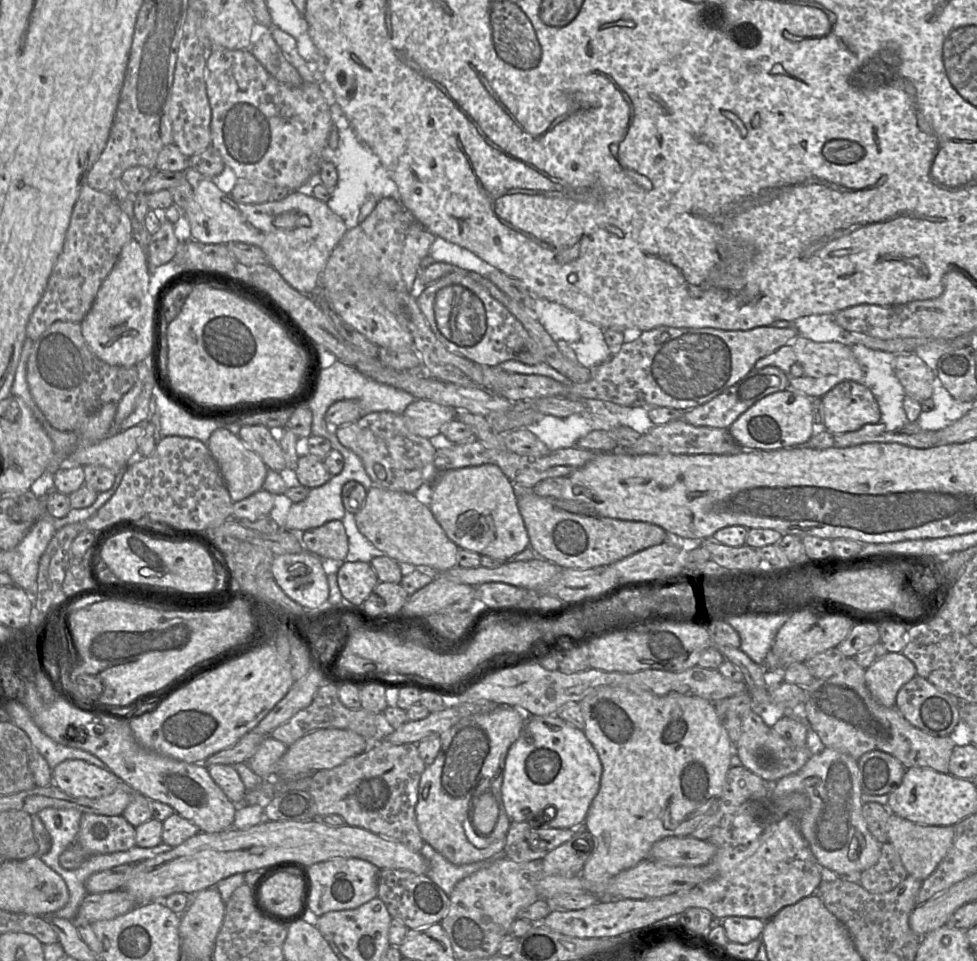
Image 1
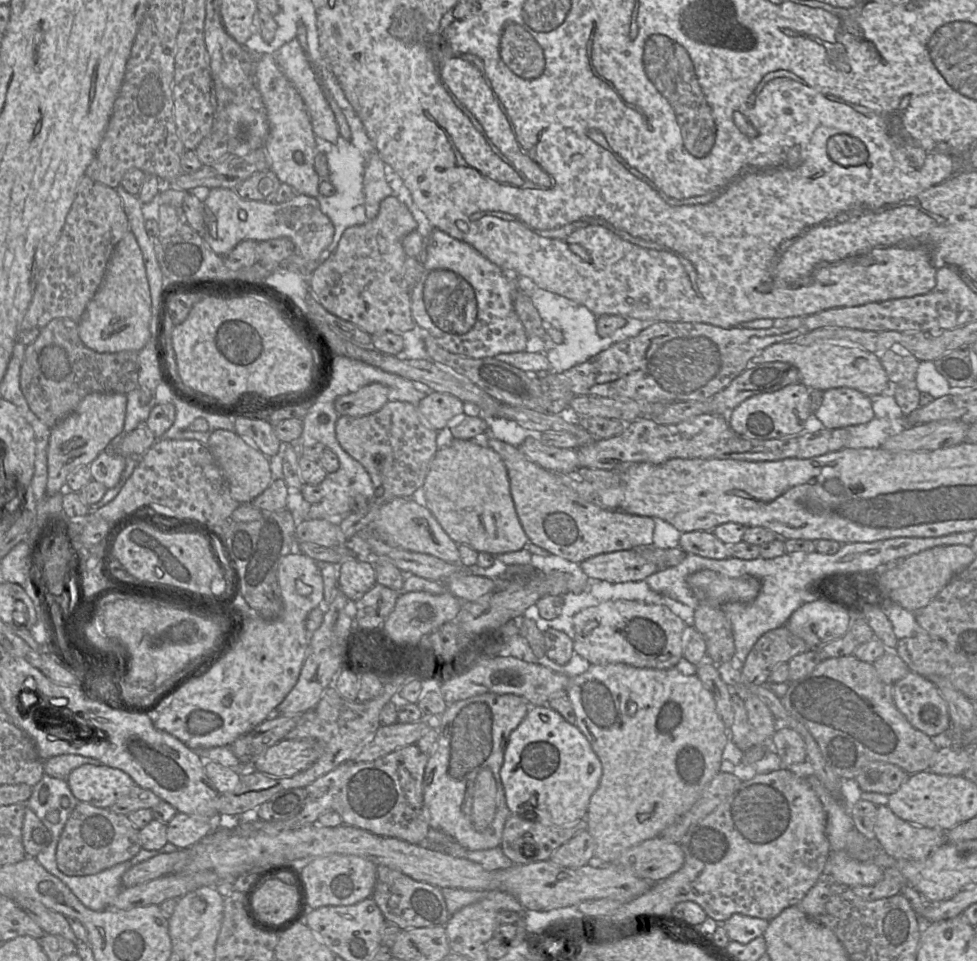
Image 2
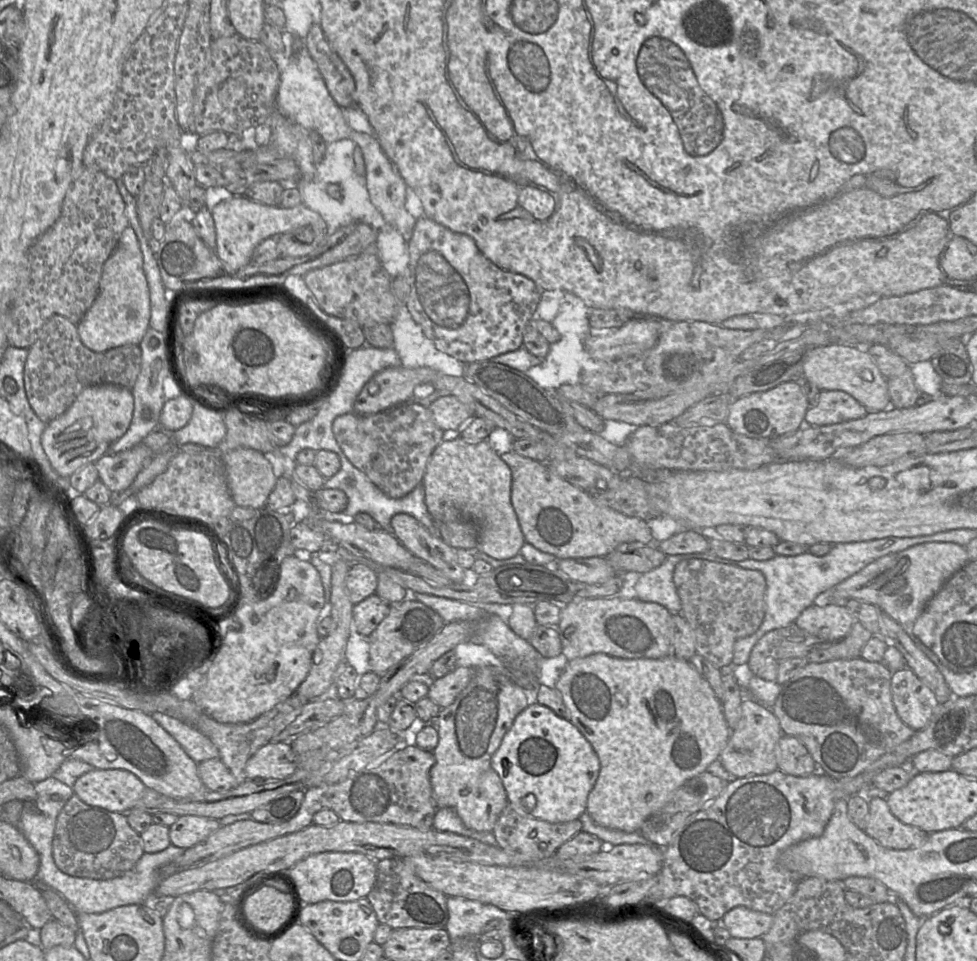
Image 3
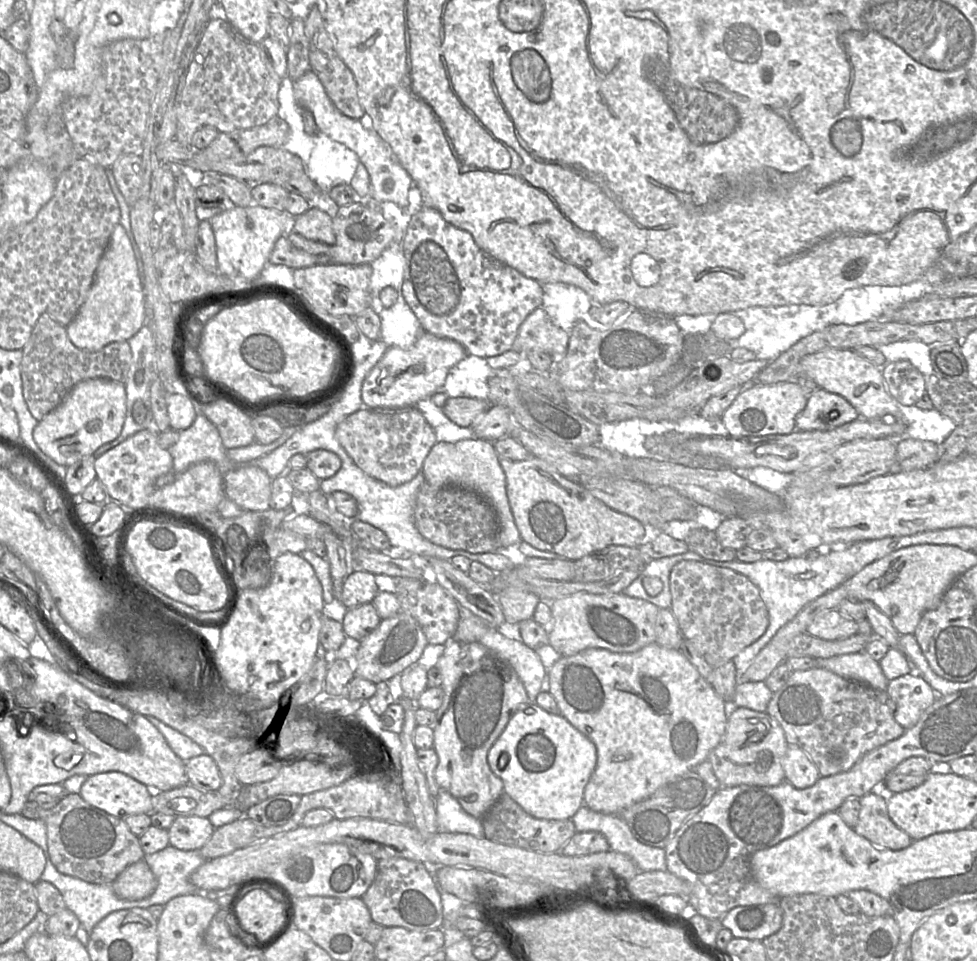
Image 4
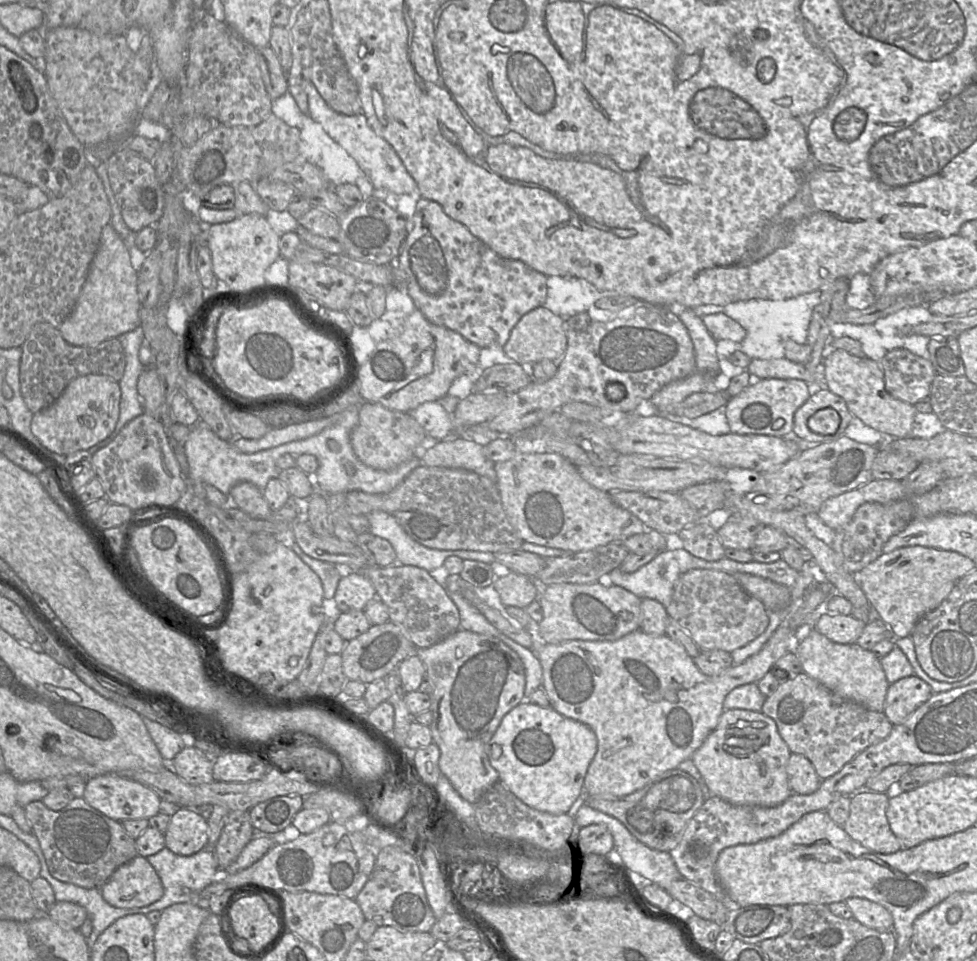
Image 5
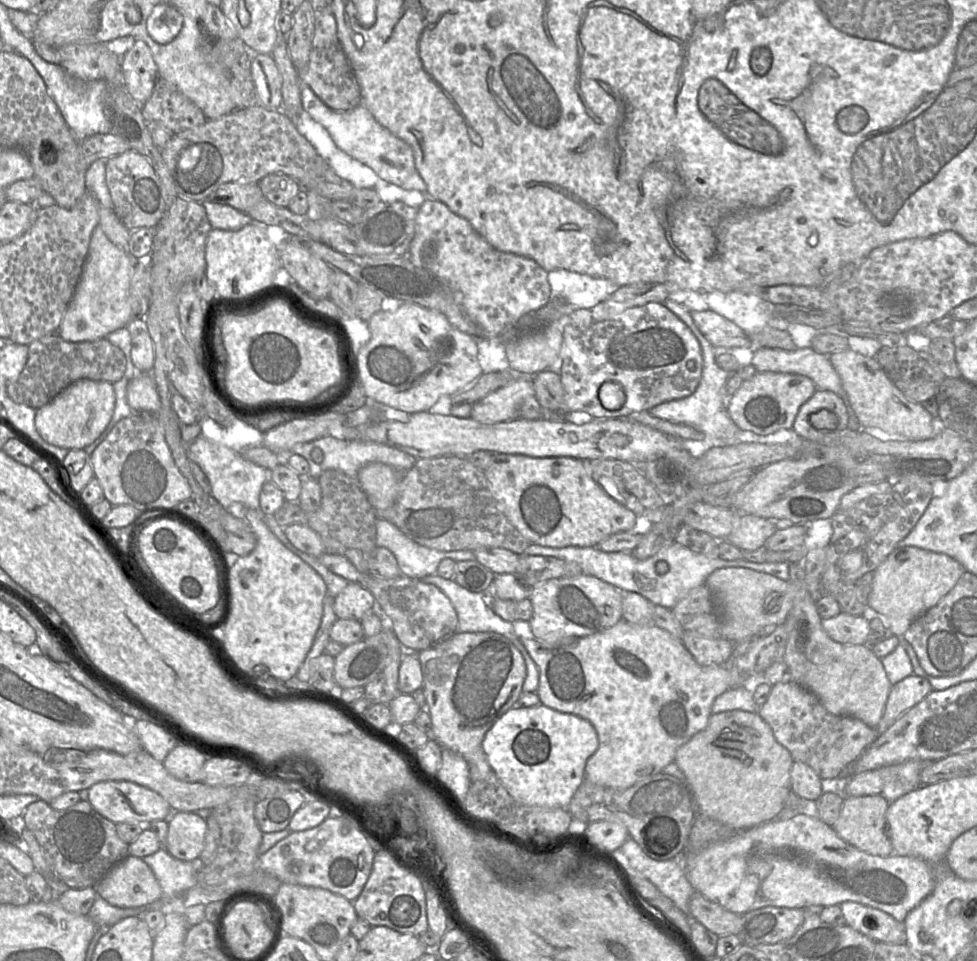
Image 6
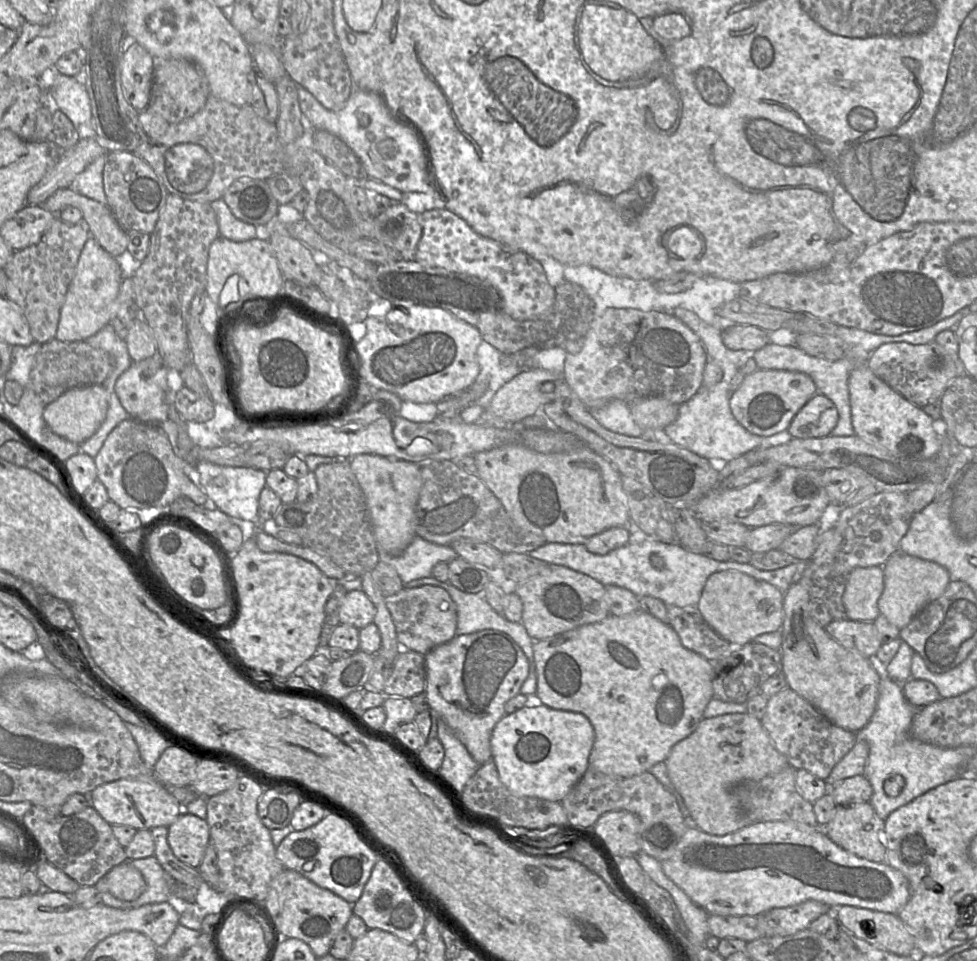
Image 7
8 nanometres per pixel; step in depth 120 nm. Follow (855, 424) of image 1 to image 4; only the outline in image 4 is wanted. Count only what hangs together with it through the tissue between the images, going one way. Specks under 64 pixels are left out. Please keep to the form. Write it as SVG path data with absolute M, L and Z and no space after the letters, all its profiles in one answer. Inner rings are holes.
M819 388L808 397L804 410L796 418L796 429L832 430L859 417L857 410L845 398ZM833 410L838 411L839 416L825 422L824 417L829 416Z

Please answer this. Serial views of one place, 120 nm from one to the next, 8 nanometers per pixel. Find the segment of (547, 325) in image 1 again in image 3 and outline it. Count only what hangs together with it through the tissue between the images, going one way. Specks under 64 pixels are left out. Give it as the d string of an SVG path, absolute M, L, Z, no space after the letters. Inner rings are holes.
M544 290L537 306L535 317L549 322L560 333L559 341L550 344L549 353L540 365L525 373L539 386L557 390L562 385L580 384L585 371L597 370L601 360L593 359L585 350L584 341L591 332L589 313L591 309L576 295L563 290Z

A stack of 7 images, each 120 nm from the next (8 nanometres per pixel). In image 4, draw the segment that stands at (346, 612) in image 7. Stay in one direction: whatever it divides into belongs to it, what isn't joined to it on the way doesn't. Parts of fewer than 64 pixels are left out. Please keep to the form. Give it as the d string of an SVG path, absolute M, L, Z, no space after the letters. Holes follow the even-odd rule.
M352 570L343 582L340 601L347 608L372 602L378 591L375 575L365 570Z

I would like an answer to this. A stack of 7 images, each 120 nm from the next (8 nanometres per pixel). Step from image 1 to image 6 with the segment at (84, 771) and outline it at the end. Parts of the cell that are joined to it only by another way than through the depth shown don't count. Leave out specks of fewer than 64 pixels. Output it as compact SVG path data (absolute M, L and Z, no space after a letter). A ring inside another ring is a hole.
M124 780L97 782L88 788L88 802L103 817L118 823L147 825L156 820L168 820L172 809L157 792L139 784Z

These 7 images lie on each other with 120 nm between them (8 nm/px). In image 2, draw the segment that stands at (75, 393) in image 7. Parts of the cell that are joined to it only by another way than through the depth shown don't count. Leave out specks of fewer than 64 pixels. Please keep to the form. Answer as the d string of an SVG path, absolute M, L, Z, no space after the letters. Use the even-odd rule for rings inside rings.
M94 392L84 397L73 412L51 428L47 450L47 495L64 491L71 473L80 466L90 465L101 452L109 449L112 439L123 430L126 407L126 394Z

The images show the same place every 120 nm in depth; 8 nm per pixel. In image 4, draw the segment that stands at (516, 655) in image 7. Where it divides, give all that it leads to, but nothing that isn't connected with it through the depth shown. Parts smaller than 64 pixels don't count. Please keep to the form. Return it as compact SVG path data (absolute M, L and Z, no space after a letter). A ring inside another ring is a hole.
M449 639L444 643L444 651L436 666L442 675L440 687L444 697L441 707L435 711L433 724L433 748L438 756L435 780L441 789L447 790L458 800L469 815L482 819L504 794L503 781L489 767L488 753L514 714L531 701L513 667L479 642L464 643Z

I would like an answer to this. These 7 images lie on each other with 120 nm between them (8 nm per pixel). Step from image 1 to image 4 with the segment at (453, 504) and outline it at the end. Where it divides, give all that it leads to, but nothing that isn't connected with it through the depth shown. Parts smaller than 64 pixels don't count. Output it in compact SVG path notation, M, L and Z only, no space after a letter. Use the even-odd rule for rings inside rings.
M465 439L456 443L437 442L429 451L422 465L422 472L425 479L431 486L449 486L455 485L472 490L485 499L494 509L499 523L499 548L496 552L509 556L510 552L518 549L521 537L516 527L506 492L506 476L500 465L494 442L483 439Z

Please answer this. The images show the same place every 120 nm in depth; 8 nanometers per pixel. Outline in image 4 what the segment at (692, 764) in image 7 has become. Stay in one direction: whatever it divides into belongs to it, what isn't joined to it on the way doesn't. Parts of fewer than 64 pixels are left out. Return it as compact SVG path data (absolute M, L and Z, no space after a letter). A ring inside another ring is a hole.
M730 707L729 711L725 735L707 758L721 786L771 787L784 782L783 758L789 744L781 725L767 712L743 707Z

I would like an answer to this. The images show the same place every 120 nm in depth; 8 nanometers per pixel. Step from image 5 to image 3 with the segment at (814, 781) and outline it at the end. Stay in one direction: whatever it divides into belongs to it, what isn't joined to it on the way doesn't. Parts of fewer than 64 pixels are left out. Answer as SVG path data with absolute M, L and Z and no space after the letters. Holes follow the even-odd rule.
M782 735L778 743L778 770L797 777L807 777L818 771L805 745L788 735Z

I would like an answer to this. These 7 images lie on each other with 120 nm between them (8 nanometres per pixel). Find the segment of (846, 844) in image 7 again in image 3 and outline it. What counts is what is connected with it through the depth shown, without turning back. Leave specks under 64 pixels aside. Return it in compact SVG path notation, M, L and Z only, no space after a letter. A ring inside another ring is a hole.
M877 797L869 799L864 831L880 845L895 850L918 848L929 836L920 828L901 822L891 813L886 800Z

